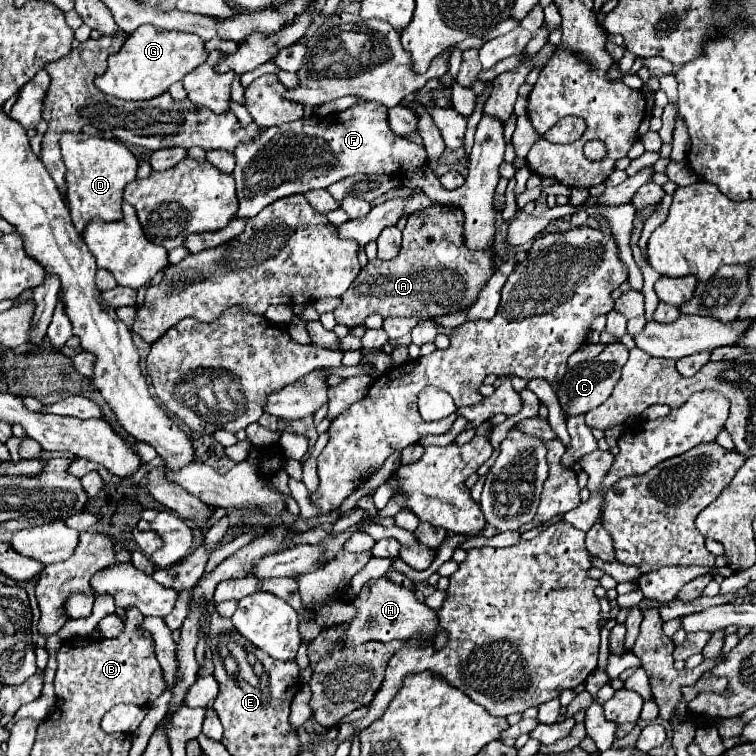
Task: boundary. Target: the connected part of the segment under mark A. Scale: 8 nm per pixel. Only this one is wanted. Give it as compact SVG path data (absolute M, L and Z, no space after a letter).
M433 205L425 213L409 217L403 229L401 253L393 261L369 261L357 281L341 297L343 303L335 309L335 321L349 329L359 327L373 313L387 317L417 317L435 319L441 315L465 311L477 301L485 281L493 277L493 245L489 249L469 249L461 237L465 215L461 209Z

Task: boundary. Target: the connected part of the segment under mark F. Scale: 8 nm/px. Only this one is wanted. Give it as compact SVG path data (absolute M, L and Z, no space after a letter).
M357 101L347 111L327 115L327 117L309 117L293 123L285 123L279 127L263 129L261 137L249 143L243 143L235 149L235 171L233 177L237 181L237 197L239 197L239 211L237 217L253 217L273 201L281 197L289 197L295 193L305 193L309 189L327 189L331 183L341 181L355 173L385 173L391 177L405 177L409 169L419 169L427 163L427 153L423 145L413 145L405 137L395 135L389 129L387 121L389 107L377 105L371 101Z

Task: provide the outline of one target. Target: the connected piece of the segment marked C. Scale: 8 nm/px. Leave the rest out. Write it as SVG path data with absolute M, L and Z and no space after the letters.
M609 343L605 347L605 351L599 353L595 359L583 361L577 367L569 369L567 375L561 379L561 387L557 393L561 407L569 415L587 413L589 409L599 407L613 393L613 385L617 385L617 381L621 377L621 369L627 363L627 357L629 357L629 349L623 343Z

